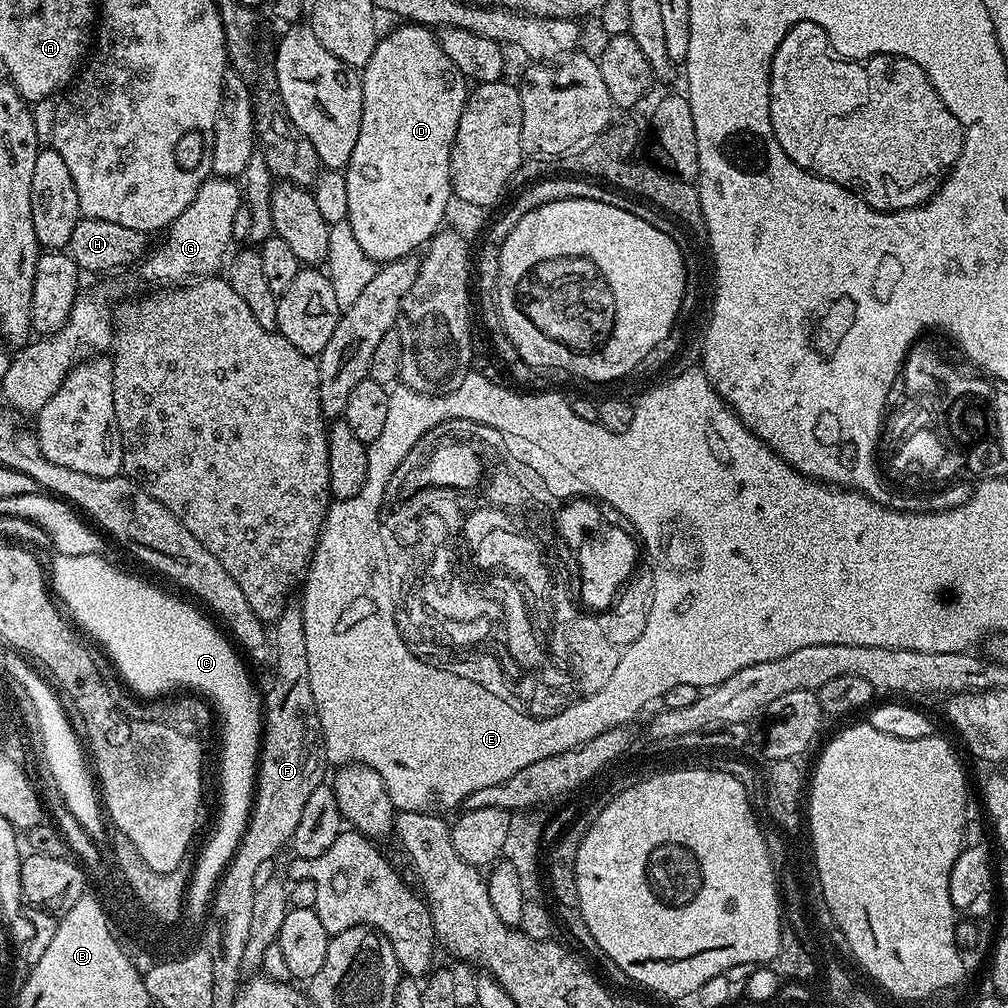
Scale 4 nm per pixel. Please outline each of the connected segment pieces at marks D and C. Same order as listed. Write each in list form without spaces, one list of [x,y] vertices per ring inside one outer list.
[[[411,22],[401,23],[401,28],[388,32],[379,37],[376,42],[374,54],[370,54],[370,62],[366,62],[362,69],[360,81],[362,82],[362,126],[358,130],[358,142],[354,142],[354,154],[350,154],[348,167],[343,169],[346,178],[346,198],[350,210],[348,211],[347,222],[354,230],[354,238],[358,238],[358,244],[372,260],[387,262],[400,260],[404,256],[413,255],[417,250],[423,249],[428,241],[441,231],[444,220],[444,211],[448,208],[448,199],[453,199],[452,171],[450,170],[450,158],[452,157],[452,143],[458,130],[458,122],[462,118],[464,103],[468,100],[470,91],[466,78],[454,66],[454,62],[442,50],[440,37],[431,27]]]
[[[82,554],[67,562],[55,563],[53,567],[57,588],[60,588],[60,592],[66,598],[64,608],[67,615],[77,625],[80,623],[89,632],[88,636],[103,649],[114,665],[119,679],[133,693],[144,698],[160,698],[165,694],[175,693],[175,688],[186,688],[182,690],[191,690],[205,697],[228,696],[232,688],[240,688],[240,696],[236,696],[236,700],[240,700],[240,712],[256,712],[256,703],[261,700],[261,697],[252,685],[251,678],[248,677],[248,672],[244,669],[245,661],[234,647],[233,641],[223,631],[220,633],[199,612],[201,609],[195,603],[192,605],[184,600],[175,600],[152,584],[131,580],[122,569],[115,568],[107,560],[104,556]]]

